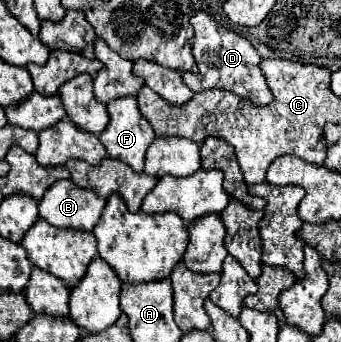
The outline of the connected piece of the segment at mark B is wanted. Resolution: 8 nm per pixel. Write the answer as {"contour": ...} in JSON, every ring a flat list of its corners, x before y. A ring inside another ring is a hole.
{"contour":[[71,180,55,182,39,202,39,216,57,228,73,228,91,232,103,212,105,200,75,186]]}

